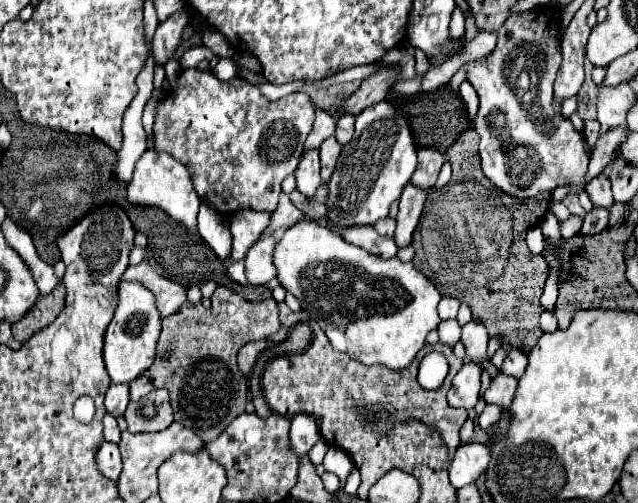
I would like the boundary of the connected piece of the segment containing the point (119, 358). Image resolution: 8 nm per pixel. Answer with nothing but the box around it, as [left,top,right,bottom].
[105,281,161,383]

